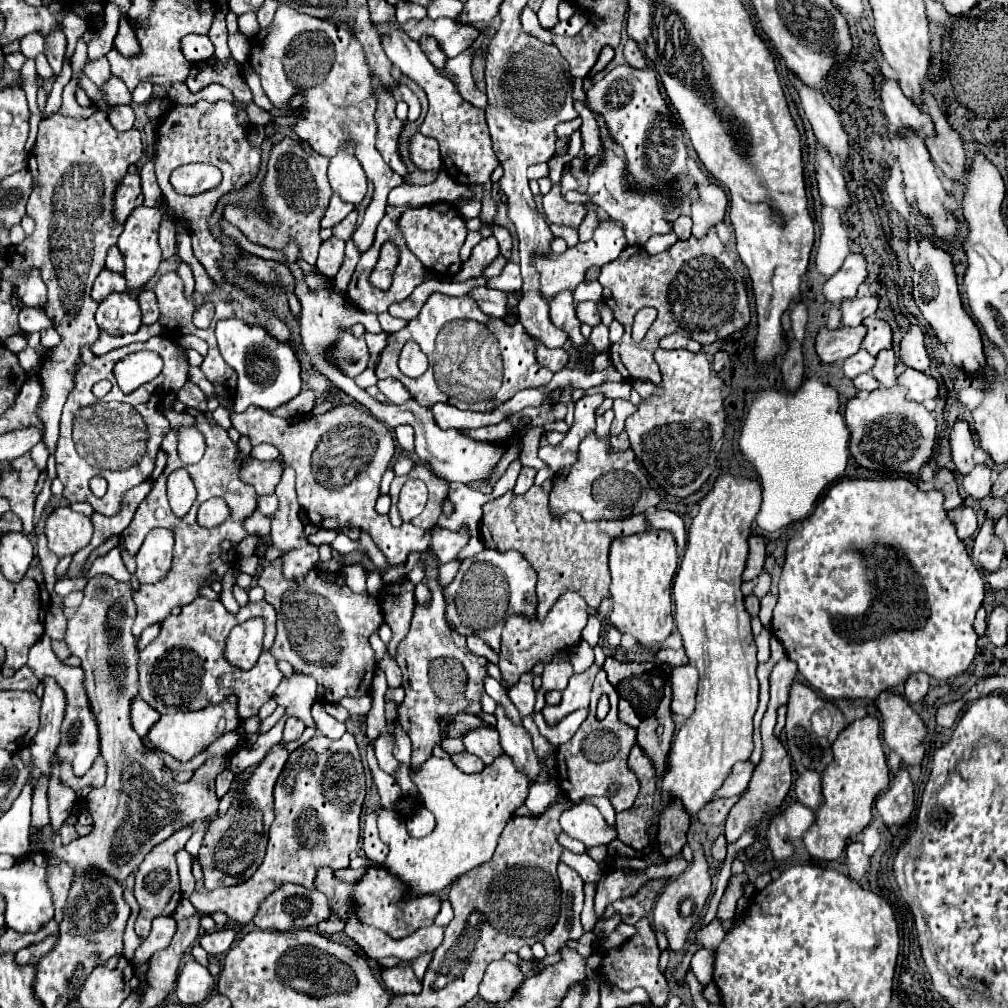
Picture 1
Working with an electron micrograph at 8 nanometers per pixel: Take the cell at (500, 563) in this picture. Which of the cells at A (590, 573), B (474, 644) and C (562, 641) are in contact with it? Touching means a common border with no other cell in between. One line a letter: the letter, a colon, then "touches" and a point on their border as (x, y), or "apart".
A: touches (529, 564)
B: touches (484, 642)
C: touches (505, 623)

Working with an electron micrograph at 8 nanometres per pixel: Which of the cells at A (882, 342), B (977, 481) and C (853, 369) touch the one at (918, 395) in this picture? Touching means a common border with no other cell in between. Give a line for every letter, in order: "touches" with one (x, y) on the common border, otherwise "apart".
A: apart
B: apart
C: apart

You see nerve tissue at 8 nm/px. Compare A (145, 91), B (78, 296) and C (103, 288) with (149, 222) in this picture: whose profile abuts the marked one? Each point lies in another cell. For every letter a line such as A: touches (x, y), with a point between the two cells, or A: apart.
A: apart
B: touches (120, 234)
C: touches (126, 282)

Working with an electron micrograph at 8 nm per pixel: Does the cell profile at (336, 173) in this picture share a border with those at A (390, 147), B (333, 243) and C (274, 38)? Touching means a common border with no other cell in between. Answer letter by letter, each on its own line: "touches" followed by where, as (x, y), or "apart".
A: apart
B: apart
C: touches (354, 155)

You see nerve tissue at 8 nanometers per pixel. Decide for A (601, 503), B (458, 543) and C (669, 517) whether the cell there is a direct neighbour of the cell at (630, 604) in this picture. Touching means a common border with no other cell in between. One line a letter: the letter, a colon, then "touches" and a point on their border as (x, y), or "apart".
A: apart
B: apart
C: touches (673, 538)

